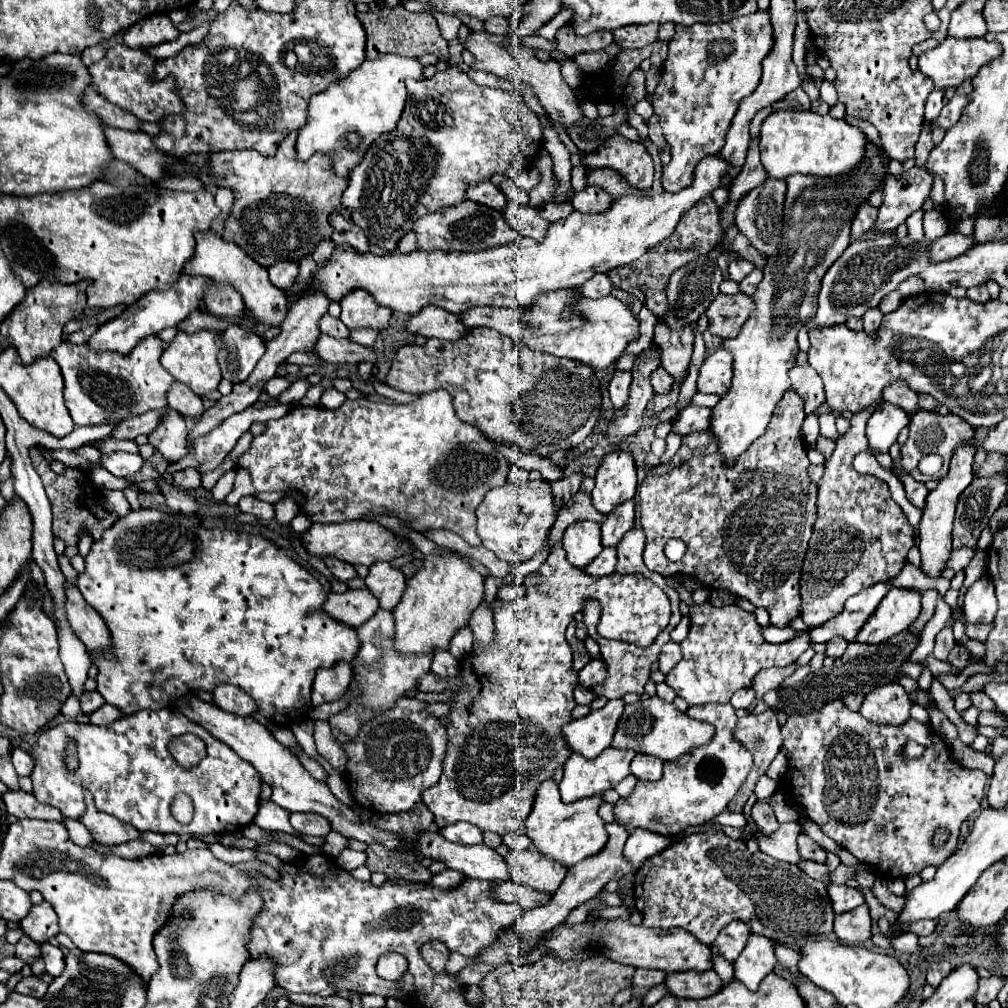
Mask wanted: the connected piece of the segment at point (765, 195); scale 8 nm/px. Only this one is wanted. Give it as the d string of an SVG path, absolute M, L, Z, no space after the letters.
M768 178L762 186L754 188L750 194L746 194L738 208L736 208L736 226L742 234L748 236L750 244L766 258L770 258L780 240L780 230L782 230L782 206L784 206L784 194L786 194L786 182L784 180L774 180Z

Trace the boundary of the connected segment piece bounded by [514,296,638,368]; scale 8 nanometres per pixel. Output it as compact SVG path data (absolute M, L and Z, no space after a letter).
M604 296L598 300L582 298L578 306L574 306L578 314L582 314L582 320L586 322L582 328L574 328L566 334L554 334L554 336L538 336L534 330L522 330L520 336L514 336L516 346L528 346L530 350L540 350L554 354L558 358L570 358L584 362L586 366L592 368L608 368L614 360L618 360L626 344L634 338L638 338L638 320L634 314L614 296Z

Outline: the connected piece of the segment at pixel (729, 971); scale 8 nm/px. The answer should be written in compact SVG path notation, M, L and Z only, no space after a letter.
M712 954L712 956L714 956L714 968L712 970L718 976L722 976L722 980L730 982L734 978L734 966L732 966L732 962L726 962L722 956L716 956L716 954Z

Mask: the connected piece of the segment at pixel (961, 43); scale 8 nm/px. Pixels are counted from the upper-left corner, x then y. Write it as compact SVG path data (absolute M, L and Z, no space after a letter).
M946 38L938 48L928 50L918 56L918 68L924 76L928 76L936 88L946 90L946 88L958 88L964 80L970 80L978 74L978 70L988 64L990 60L998 58L1002 48L998 42L988 42L984 38Z

